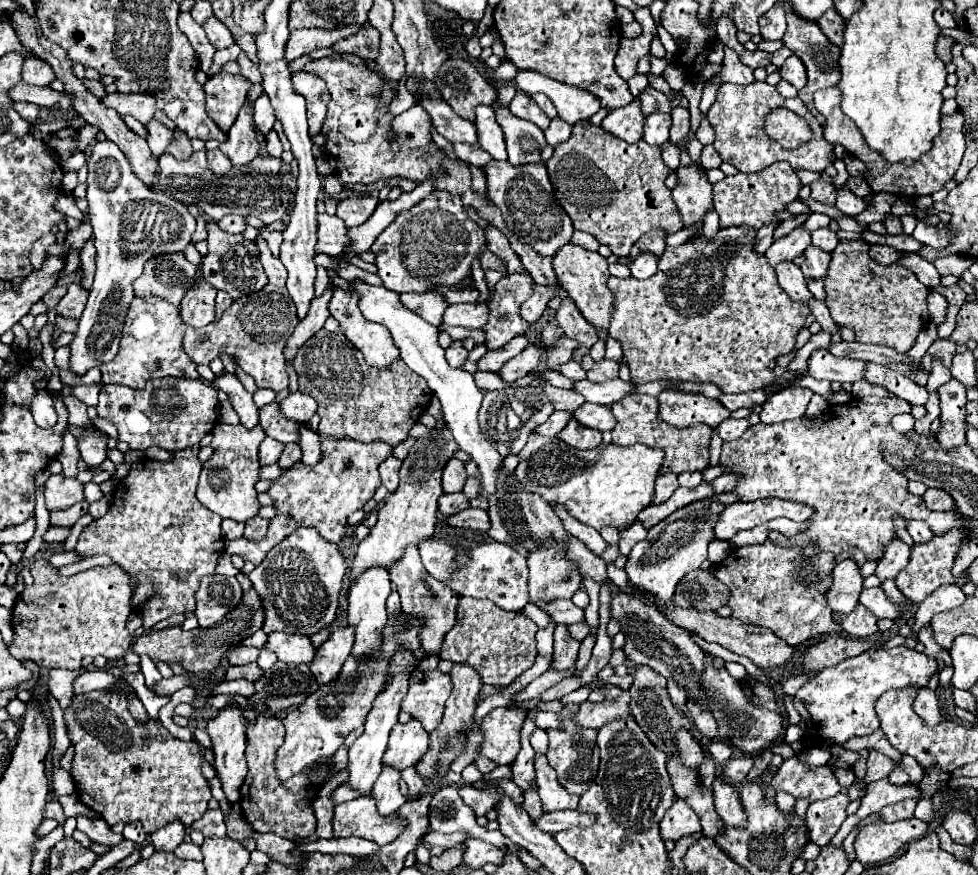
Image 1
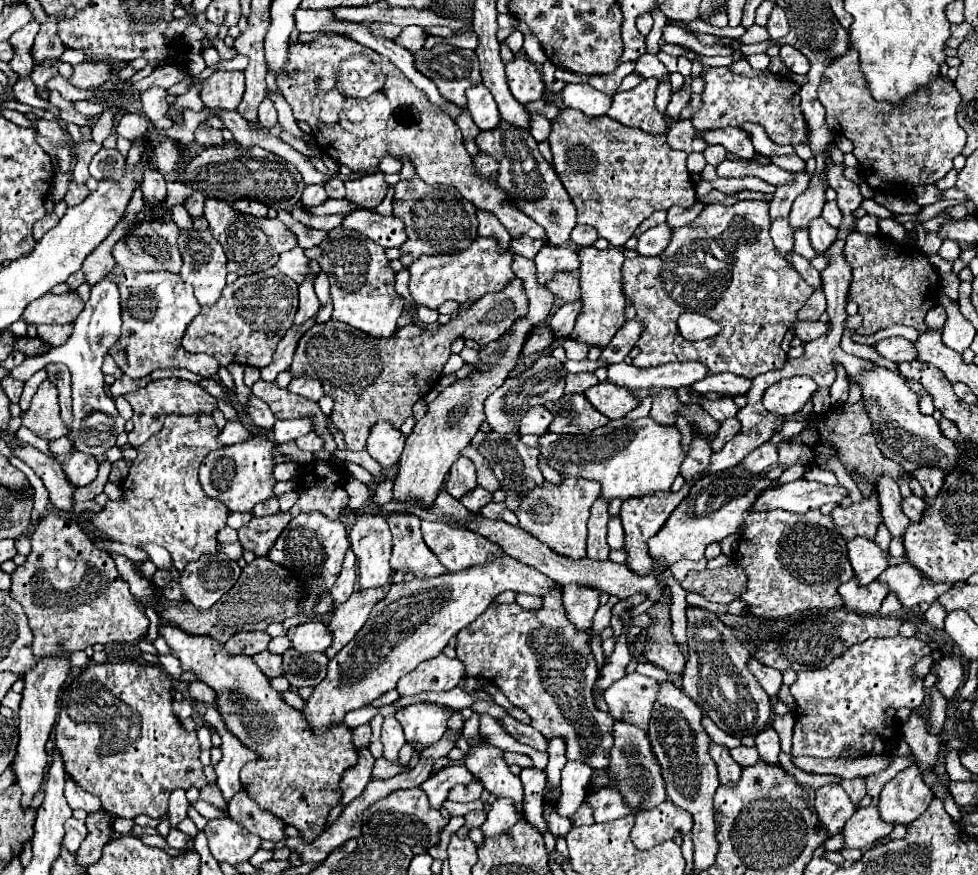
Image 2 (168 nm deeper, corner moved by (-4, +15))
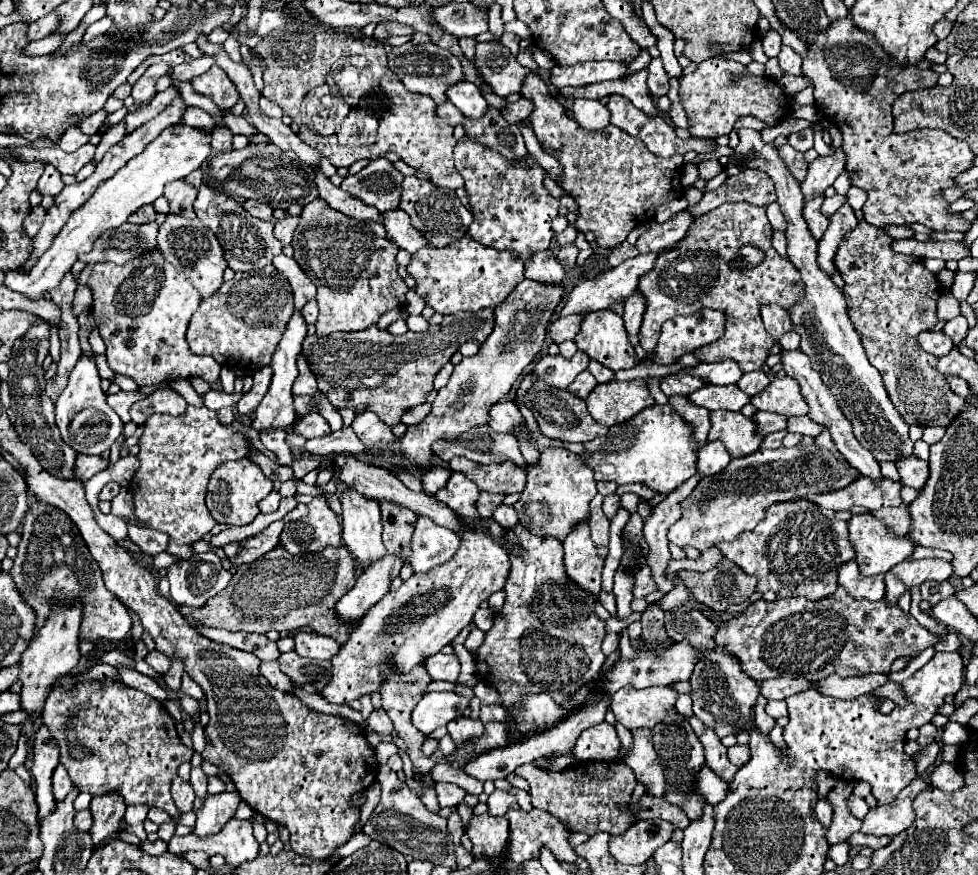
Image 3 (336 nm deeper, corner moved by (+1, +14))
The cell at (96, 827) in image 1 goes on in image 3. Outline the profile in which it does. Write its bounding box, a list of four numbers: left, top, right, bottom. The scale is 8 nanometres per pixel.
[52,764,72,800]

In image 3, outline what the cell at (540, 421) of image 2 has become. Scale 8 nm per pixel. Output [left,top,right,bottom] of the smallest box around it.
[488,400,524,432]

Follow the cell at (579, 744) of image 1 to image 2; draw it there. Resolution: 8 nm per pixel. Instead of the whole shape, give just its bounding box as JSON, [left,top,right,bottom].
[457,591,615,769]

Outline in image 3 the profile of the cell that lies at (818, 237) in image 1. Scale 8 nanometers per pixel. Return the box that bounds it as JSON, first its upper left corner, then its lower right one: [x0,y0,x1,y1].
[822,194,846,218]

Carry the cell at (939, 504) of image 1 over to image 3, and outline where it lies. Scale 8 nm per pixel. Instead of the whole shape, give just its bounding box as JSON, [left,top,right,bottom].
[896,456,928,490]

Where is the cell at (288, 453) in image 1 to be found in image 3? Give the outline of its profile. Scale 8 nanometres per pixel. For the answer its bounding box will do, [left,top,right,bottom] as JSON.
[306,428,366,456]

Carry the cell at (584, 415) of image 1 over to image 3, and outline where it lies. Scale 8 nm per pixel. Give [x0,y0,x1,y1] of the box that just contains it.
[586,378,654,426]

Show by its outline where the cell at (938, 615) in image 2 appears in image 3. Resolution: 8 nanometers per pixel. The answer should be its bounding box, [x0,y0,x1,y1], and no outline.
[920,580,956,606]

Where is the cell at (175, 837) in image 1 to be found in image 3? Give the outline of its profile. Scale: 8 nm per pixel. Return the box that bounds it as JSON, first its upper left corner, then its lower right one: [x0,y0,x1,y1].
[172,776,196,812]

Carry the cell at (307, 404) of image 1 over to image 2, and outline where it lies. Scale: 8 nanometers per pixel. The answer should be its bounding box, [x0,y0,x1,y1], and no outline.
[287,377,325,401]

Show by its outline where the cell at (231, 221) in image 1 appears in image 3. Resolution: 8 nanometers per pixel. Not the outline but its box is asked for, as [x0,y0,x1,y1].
[244,200,274,220]

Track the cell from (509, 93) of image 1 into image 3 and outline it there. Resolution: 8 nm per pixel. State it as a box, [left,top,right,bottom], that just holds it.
[488,2,504,42]

